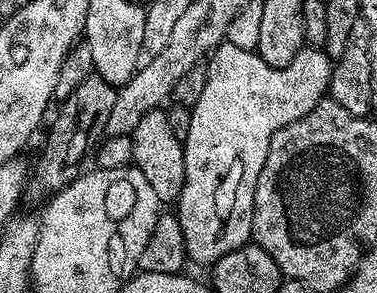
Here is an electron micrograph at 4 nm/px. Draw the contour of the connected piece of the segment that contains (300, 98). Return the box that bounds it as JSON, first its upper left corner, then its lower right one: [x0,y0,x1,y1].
[175,40,334,267]

